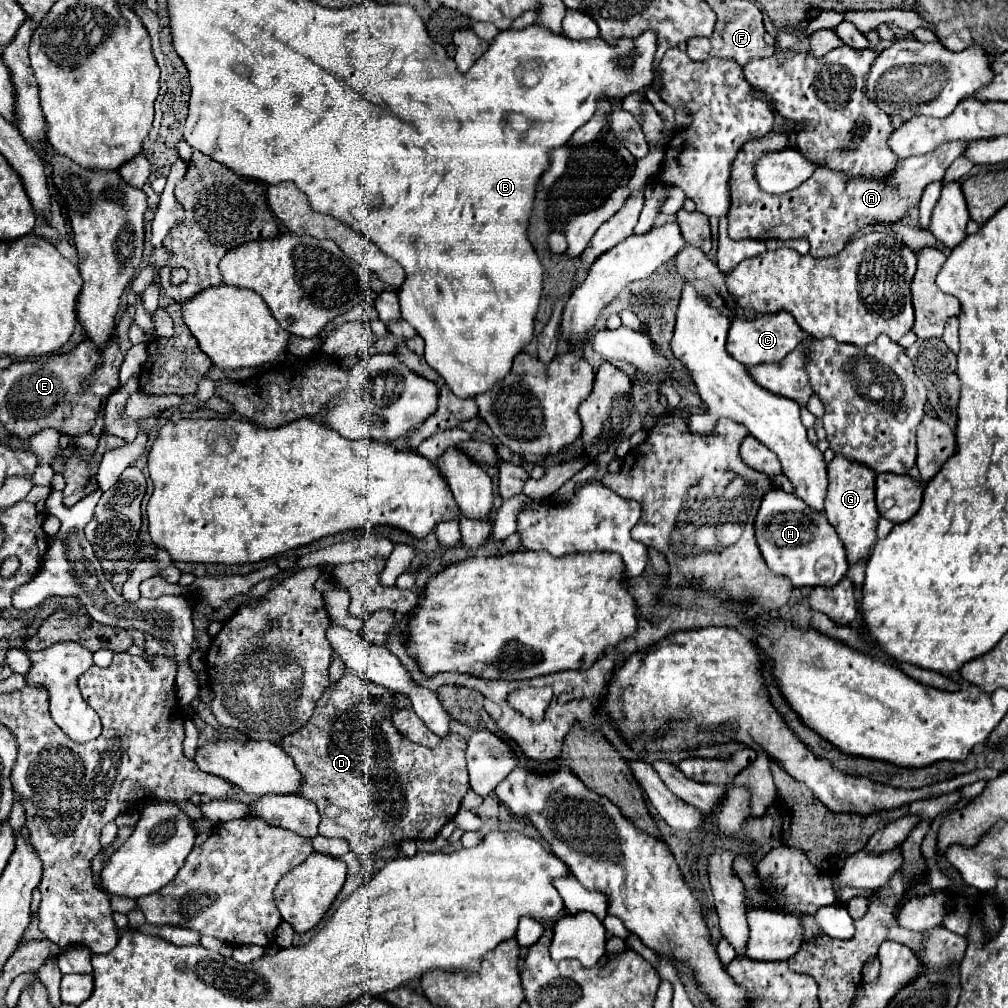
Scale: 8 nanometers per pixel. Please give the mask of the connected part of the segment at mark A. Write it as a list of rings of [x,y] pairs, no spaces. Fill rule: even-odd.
[[[768,132],[756,140],[746,142],[734,164],[730,176],[730,194],[732,206],[728,212],[728,236],[732,240],[756,238],[806,238],[810,242],[810,256],[828,258],[842,252],[846,242],[858,232],[878,222],[898,222],[912,208],[920,204],[922,192],[930,182],[942,180],[946,168],[964,152],[966,144],[944,144],[928,154],[910,156],[906,160],[898,160],[896,168],[882,178],[848,178],[846,172],[834,172],[830,168],[822,168],[814,172],[800,188],[790,190],[786,194],[768,194],[760,188],[754,176],[754,164],[764,154],[780,152],[786,148],[788,136]],[[798,204],[806,204],[806,212],[798,208]]]

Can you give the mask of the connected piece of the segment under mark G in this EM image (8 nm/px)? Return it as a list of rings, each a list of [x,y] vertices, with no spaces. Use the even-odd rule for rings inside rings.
[[[836,456],[828,464],[828,496],[826,496],[826,508],[828,508],[828,522],[834,526],[838,538],[844,544],[848,564],[854,566],[862,560],[868,560],[878,536],[876,536],[876,524],[878,524],[878,510],[874,502],[874,478],[876,472],[868,470],[866,466],[860,466],[856,462],[850,462],[842,456]]]

